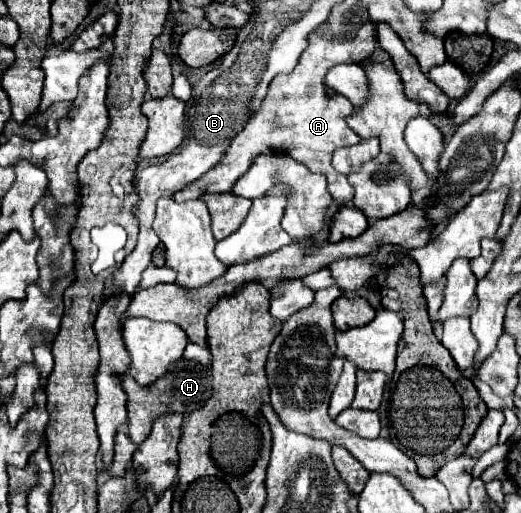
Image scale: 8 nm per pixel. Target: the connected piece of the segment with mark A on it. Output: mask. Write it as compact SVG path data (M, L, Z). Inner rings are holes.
M364 21L358 29L356 37L348 41L328 41L320 35L308 35L308 47L300 55L300 61L296 69L288 75L278 75L268 87L268 95L264 97L262 105L252 113L246 127L234 137L230 147L226 149L226 157L222 157L222 165L218 169L210 169L206 177L200 177L200 181L192 181L186 185L186 189L180 189L172 195L174 201L190 201L200 199L204 193L226 193L232 191L232 185L240 175L244 175L256 155L290 155L296 161L302 161L308 165L310 171L322 173L328 179L328 191L336 201L344 201L348 205L354 197L354 189L348 183L346 175L338 173L332 167L332 155L334 149L340 149L342 145L354 145L360 141L360 137L346 125L346 117L354 111L354 105L342 97L342 95L330 95L324 85L326 73L338 65L338 63L356 63L366 61L376 43L376 27L372 21Z

